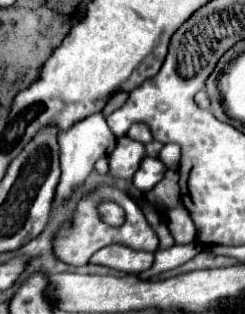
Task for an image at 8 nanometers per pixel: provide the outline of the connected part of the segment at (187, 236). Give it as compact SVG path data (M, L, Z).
M173 208L167 212L167 224L177 244L189 244L195 239L196 230L185 208Z

